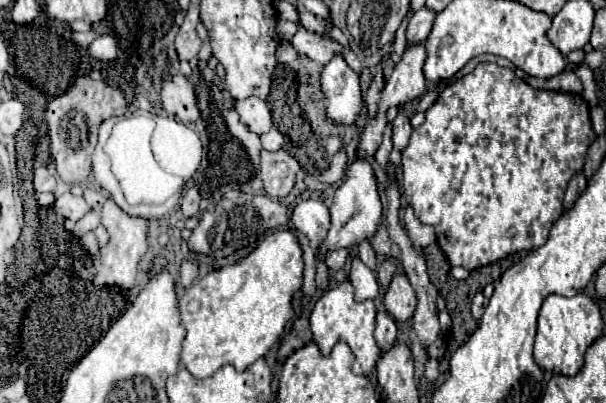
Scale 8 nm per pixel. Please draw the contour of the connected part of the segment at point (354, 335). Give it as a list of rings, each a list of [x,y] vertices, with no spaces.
[[[344,281],[342,285],[324,291],[324,295],[316,301],[310,313],[310,329],[314,335],[314,343],[320,347],[324,355],[328,355],[338,341],[346,341],[356,357],[358,373],[368,375],[374,371],[378,361],[378,343],[374,339],[374,315],[376,315],[374,301],[362,301],[362,303],[354,301],[352,283]]]

